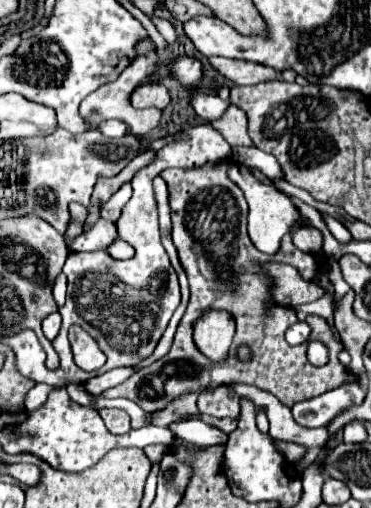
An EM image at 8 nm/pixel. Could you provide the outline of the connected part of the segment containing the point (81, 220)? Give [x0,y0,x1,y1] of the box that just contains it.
[67,204,89,240]

